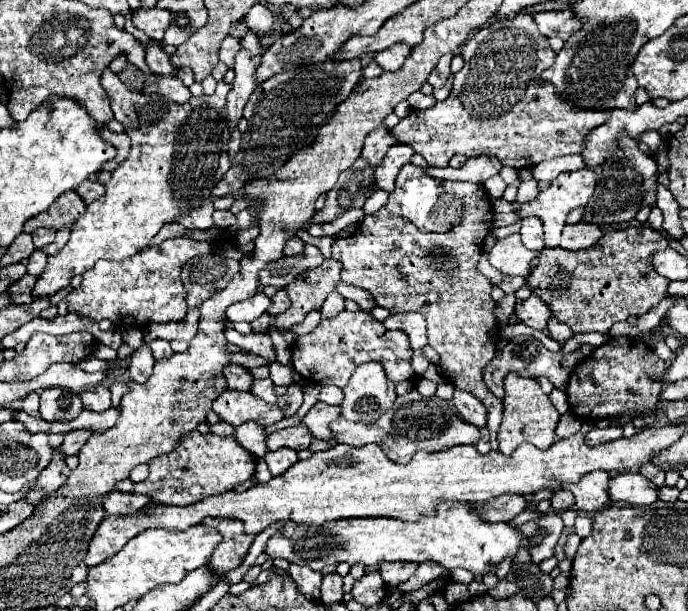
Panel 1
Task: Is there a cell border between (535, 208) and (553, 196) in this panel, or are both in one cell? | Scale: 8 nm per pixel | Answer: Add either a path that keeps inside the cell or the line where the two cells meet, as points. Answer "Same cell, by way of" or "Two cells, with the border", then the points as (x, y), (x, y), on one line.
Same cell, by way of (546, 203)

